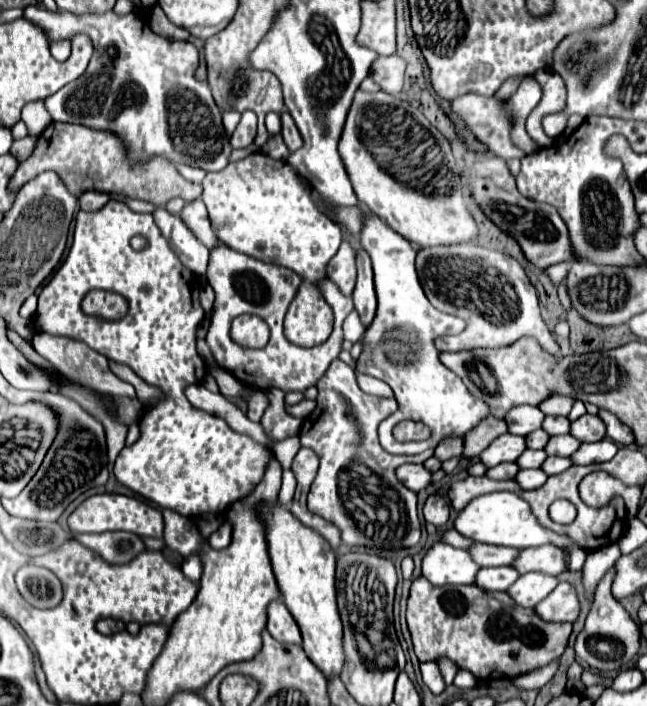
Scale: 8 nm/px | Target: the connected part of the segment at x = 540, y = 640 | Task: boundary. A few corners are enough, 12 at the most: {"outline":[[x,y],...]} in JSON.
{"outline":[[411,586],[419,662],[449,658],[479,680],[513,680],[565,652],[507,592]]}

